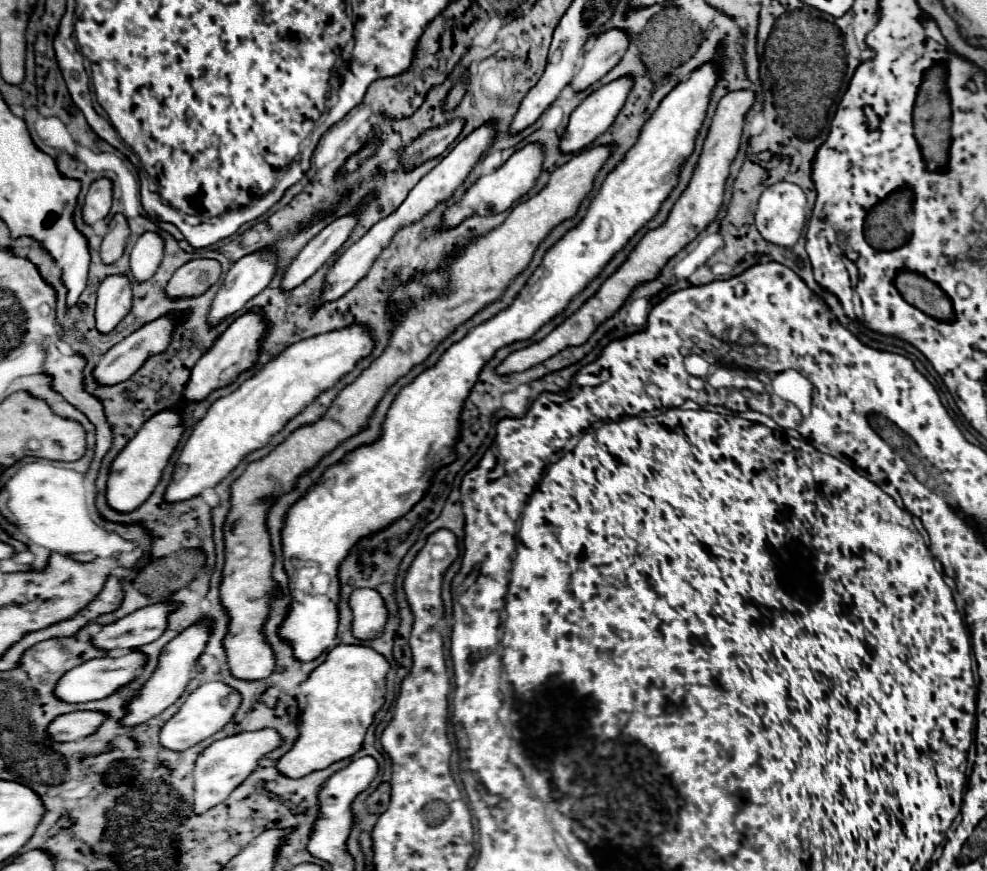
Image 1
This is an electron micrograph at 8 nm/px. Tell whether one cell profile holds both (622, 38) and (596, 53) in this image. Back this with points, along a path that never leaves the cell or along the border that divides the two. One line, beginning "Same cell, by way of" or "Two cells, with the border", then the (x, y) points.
Same cell, by way of (609, 45)

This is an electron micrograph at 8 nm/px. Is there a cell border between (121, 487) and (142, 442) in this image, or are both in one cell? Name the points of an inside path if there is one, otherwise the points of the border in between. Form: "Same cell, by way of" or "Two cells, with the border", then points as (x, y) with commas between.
Same cell, by way of (131, 465)

